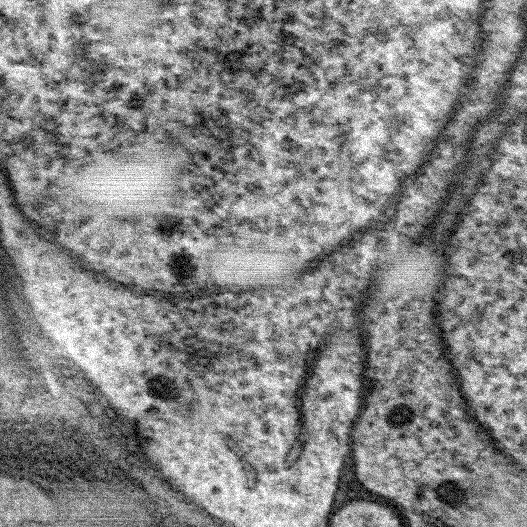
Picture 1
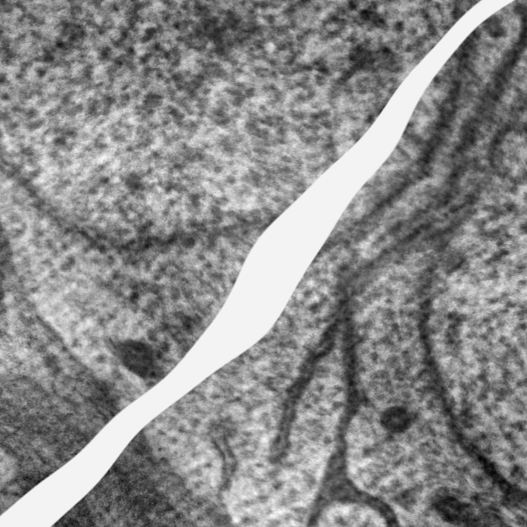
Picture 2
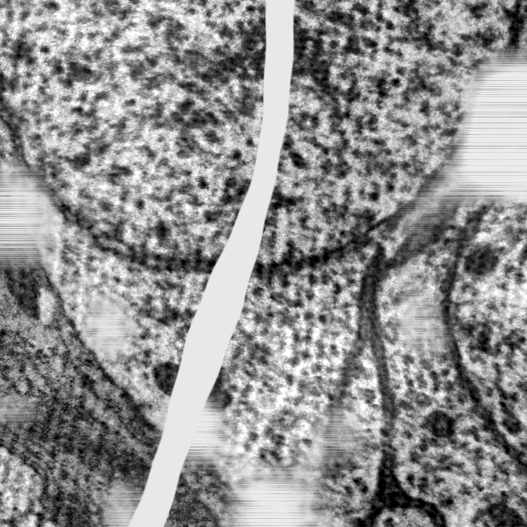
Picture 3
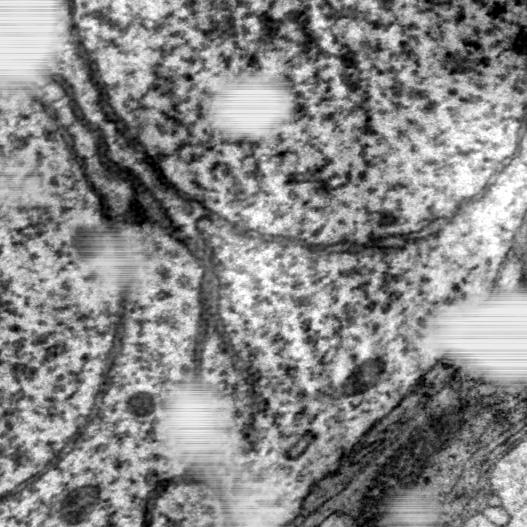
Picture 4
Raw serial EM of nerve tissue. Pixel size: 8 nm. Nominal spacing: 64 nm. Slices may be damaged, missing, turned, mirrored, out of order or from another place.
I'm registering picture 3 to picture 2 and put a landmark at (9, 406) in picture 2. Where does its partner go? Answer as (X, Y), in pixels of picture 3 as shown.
(37, 426)

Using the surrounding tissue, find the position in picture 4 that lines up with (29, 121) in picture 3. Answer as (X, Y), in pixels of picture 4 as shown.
(514, 113)

